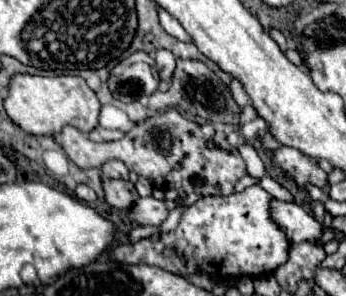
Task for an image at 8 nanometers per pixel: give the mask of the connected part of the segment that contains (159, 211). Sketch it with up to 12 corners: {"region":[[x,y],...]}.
{"region":[[141,198],[129,218],[139,226],[159,226],[169,216],[165,200]]}

